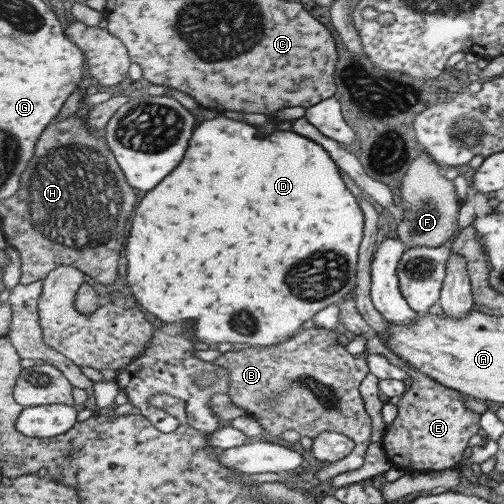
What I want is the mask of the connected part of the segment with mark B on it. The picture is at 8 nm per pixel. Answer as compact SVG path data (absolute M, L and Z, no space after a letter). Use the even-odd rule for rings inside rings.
M325 328L303 329L287 343L276 346L250 346L245 349L227 351L214 360L215 364L229 370L230 389L228 395L233 402L244 408L246 414L262 422L264 431L271 437L281 437L285 430L293 430L301 437L315 439L323 431L339 433L349 438L354 447L351 452L337 462L327 463L317 471L320 481L328 481L336 474L357 470L364 461L366 448L371 437L371 418L366 413L365 401L358 392L358 387L368 374L363 358L353 358L343 346L337 344L337 334Z

